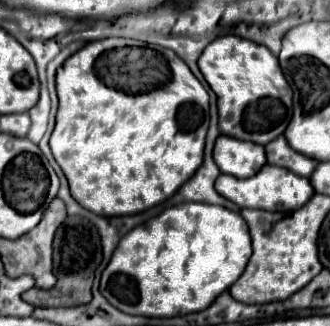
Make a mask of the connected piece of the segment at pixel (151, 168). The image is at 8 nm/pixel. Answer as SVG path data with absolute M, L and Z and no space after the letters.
M118 37L90 41L88 45L84 45L80 51L76 51L58 69L58 73L56 73L56 89L58 89L60 105L58 105L58 113L56 113L56 127L54 127L52 137L50 137L50 147L52 147L56 163L60 165L60 169L64 171L64 175L66 175L66 179L70 183L72 197L84 209L88 209L88 211L92 211L96 215L104 215L104 217L142 213L142 211L146 211L146 209L170 199L180 189L180 185L184 185L184 181L188 181L196 173L196 169L202 165L204 137L206 137L208 123L210 123L208 91L194 77L194 73L188 69L188 65L176 53L172 53L172 49L166 49L166 47L160 47L160 45L148 45L148 43L142 43L138 39L118 39Z

